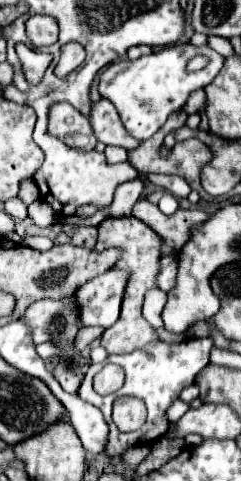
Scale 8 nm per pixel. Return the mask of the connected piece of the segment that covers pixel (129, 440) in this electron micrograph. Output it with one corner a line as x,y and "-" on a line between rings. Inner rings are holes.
209,337
204,338
188,338
180,344
166,344
166,342
158,342
154,346
150,346
146,352
130,352
130,354
122,354
122,356
108,356
106,362
110,364
118,364
124,368
126,372
126,382
124,386
110,394
110,396
100,396
94,392
92,386
92,378
104,368
104,364
92,364
84,376
84,382
78,390
78,396
90,404
94,404
96,408
102,410
108,426
110,426
110,438
106,444
106,454
110,456
120,456
128,446
136,446
136,444
150,444
156,438
164,436
168,430
168,418
166,418
166,410
170,408
170,404
180,396
180,392
184,388
188,388
190,384
194,384
196,374
209,363
210,352
213,347
212,339
-
150,354
150,356
148,356
-
120,396
136,396
142,398
146,408
148,408
148,418
144,422
144,426
140,430
134,432
120,432
116,428
116,424
110,424
110,408
112,402

